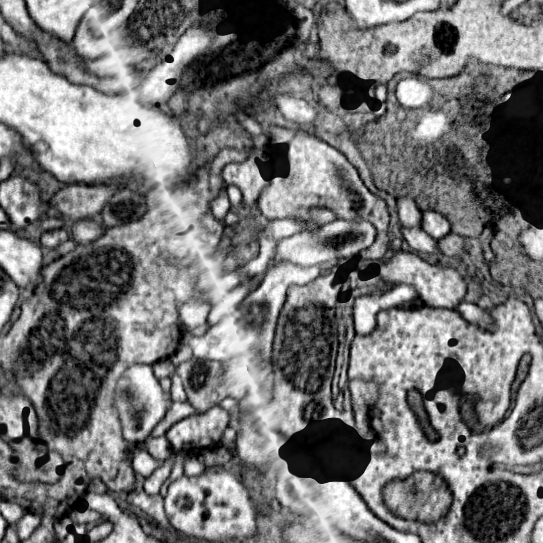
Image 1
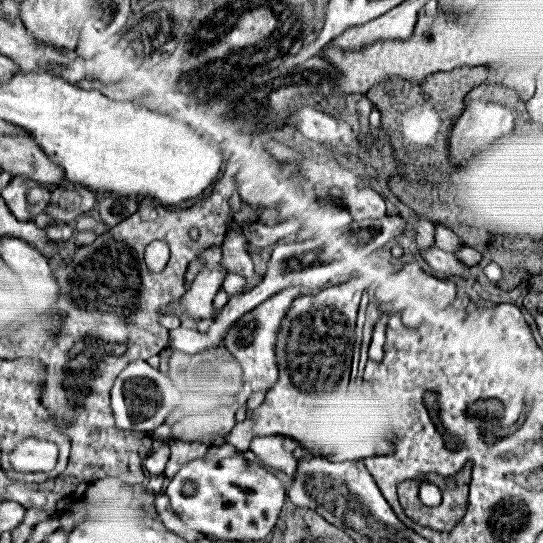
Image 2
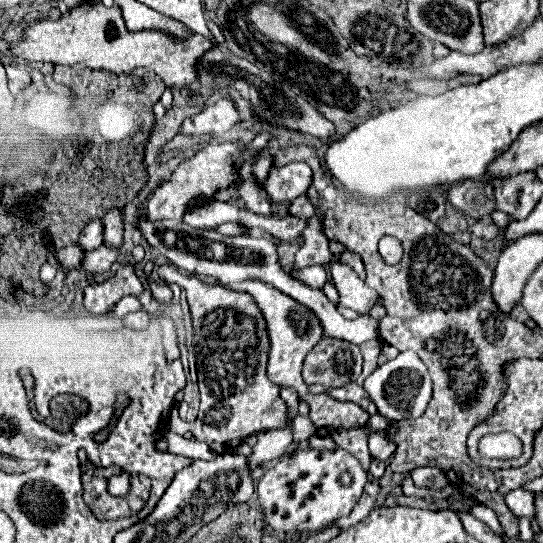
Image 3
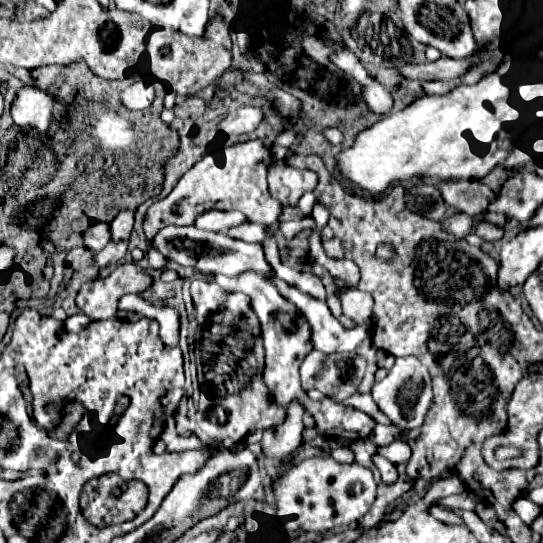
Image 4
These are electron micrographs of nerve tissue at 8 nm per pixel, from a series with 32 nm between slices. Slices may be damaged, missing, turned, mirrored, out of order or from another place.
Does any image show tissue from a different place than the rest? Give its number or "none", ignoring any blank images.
none

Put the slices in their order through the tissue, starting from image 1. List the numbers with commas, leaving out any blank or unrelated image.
1, 4, 3, 2

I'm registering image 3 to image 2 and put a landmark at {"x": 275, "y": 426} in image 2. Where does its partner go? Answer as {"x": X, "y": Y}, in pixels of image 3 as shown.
{"x": 268, "y": 421}

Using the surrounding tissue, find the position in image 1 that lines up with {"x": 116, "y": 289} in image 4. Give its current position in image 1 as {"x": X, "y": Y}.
{"x": 420, "y": 277}

